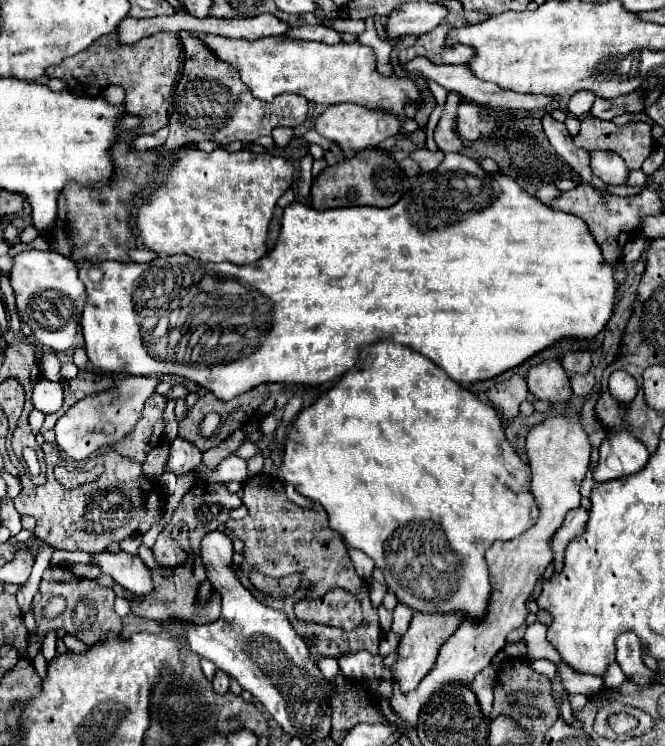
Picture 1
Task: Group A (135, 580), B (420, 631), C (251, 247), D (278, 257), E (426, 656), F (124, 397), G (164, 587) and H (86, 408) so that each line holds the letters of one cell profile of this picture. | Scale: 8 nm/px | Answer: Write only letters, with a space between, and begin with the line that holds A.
A
B E
C
D
F H
G

